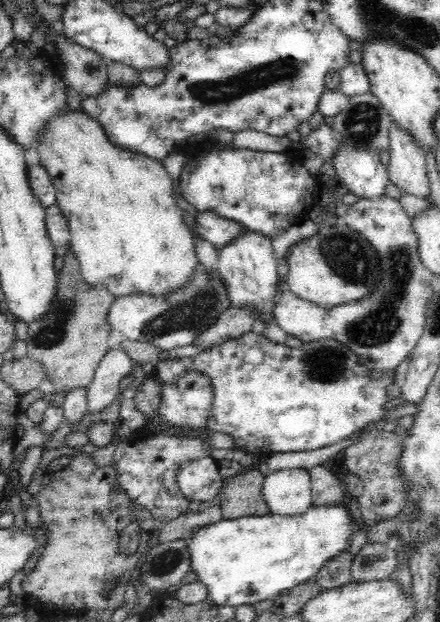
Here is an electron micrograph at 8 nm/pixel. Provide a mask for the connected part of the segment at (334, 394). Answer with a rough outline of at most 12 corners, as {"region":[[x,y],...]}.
{"region":[[257,330],[158,377],[211,379],[206,426],[257,460],[384,417],[394,373]]}

